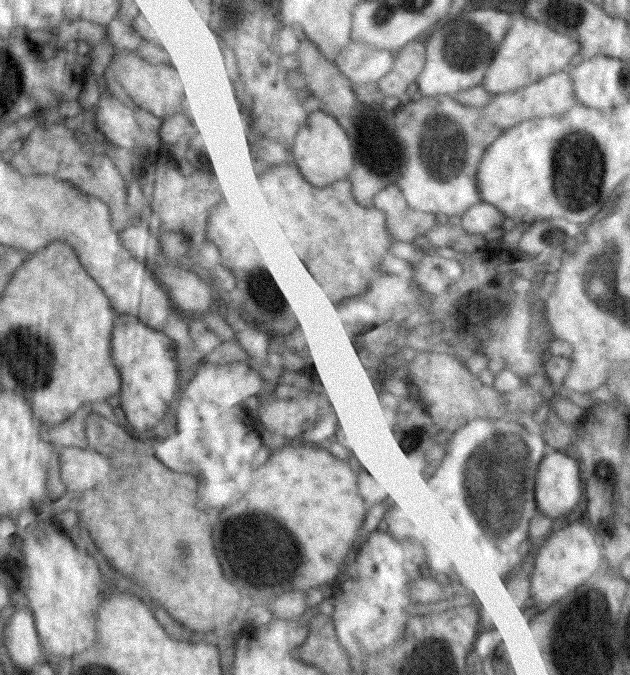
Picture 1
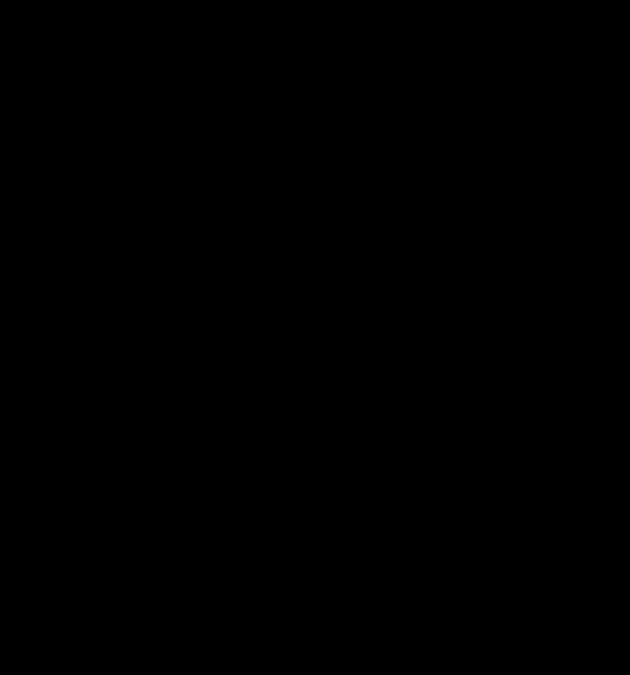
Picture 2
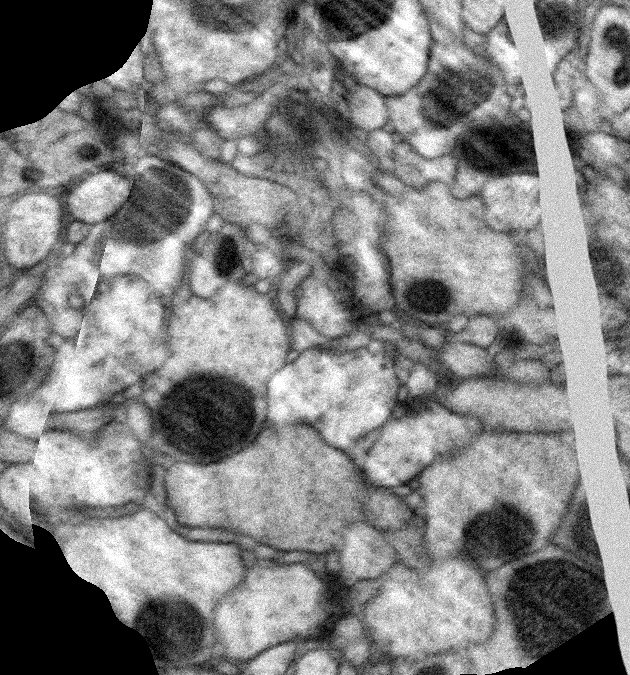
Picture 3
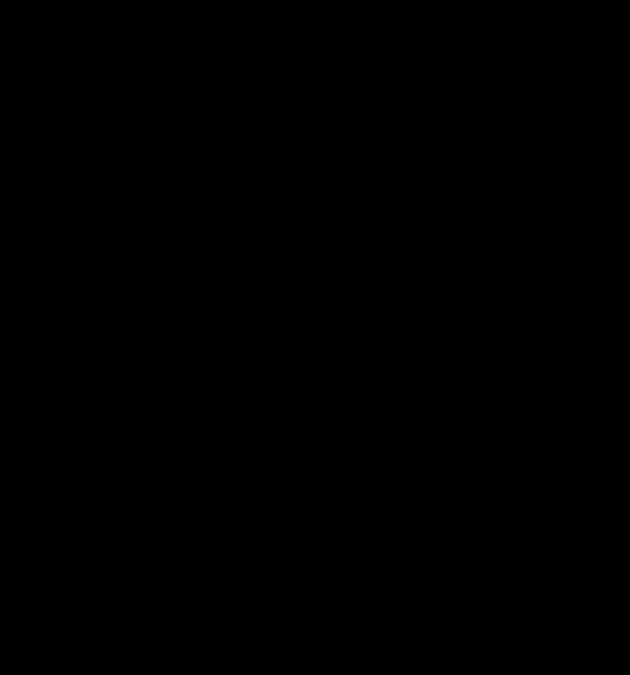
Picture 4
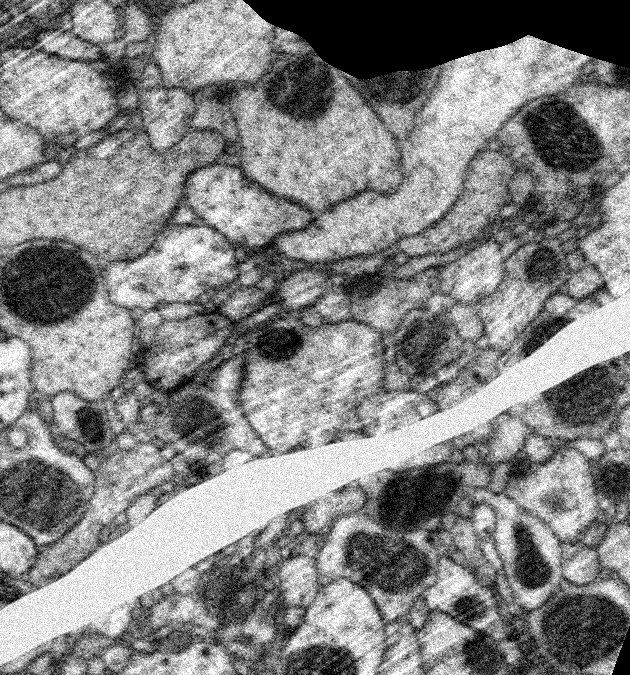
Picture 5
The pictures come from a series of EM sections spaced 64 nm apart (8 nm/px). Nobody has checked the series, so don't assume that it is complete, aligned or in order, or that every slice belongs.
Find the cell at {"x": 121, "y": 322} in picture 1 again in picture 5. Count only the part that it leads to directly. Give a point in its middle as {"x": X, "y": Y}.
{"x": 225, "y": 200}

